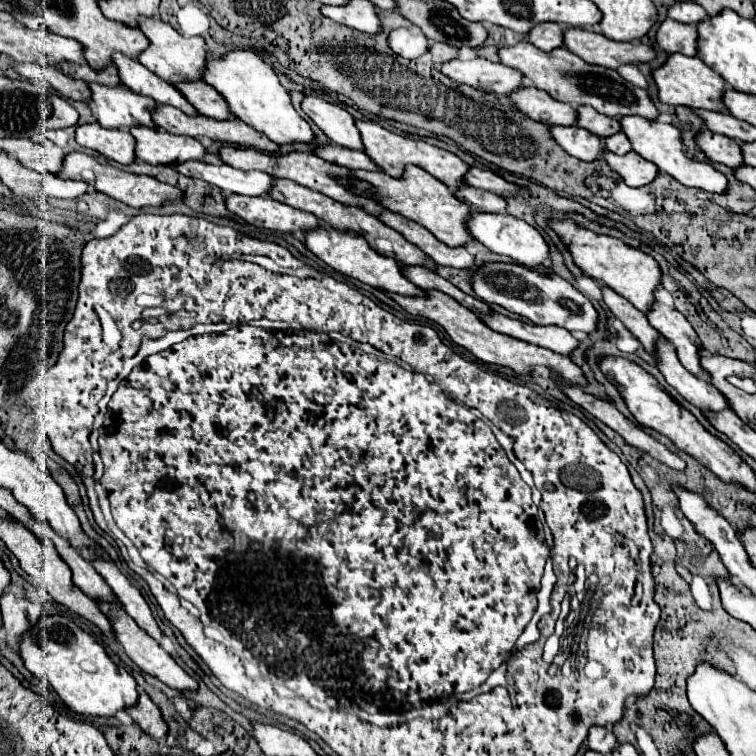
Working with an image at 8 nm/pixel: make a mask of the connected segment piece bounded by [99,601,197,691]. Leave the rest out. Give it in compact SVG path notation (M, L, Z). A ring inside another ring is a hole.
M117 601L117 603L99 603L99 609L101 609L101 613L109 619L111 629L113 629L113 633L115 633L115 639L121 643L121 647L125 649L125 653L129 655L129 659L131 659L141 671L145 671L145 673L157 677L157 679L163 681L165 685L169 685L169 687L173 687L173 689L179 689L179 691L185 691L185 689L195 691L195 689L197 689L197 681L195 681L193 677L189 677L189 675L173 661L173 657L159 647L159 643L157 643L153 637L149 637L143 629L137 629L135 621L125 613L125 609L123 609L123 605L121 605L119 601Z

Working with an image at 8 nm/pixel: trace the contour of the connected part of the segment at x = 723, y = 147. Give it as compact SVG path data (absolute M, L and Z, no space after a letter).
M705 129L697 135L697 143L711 161L723 163L731 169L737 169L737 167L745 165L741 145L737 141L729 139L729 137L721 137L721 135L711 133L709 129Z

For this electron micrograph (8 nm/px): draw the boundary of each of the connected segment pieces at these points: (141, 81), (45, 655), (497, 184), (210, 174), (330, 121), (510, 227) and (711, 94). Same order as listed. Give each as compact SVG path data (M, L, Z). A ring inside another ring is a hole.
M113 53L113 63L119 71L121 83L127 85L129 89L133 89L135 93L147 95L147 97L155 99L157 103L173 105L173 107L181 109L183 113L197 113L189 105L189 101L185 101L185 97L181 97L181 93L171 83L167 83L161 77L157 77L155 73L151 73L137 59L127 57L123 53Z
M43 615L41 621L21 635L19 655L35 677L53 685L65 705L81 715L113 717L119 709L129 709L137 703L137 683L121 667L117 667L105 649L79 625L63 615Z
M469 167L469 171L463 177L465 185L477 187L477 189L485 189L485 191L493 191L493 193L517 193L521 191L521 187L507 183L503 177L499 177L497 173L493 173L491 169L481 169L481 167Z
M183 161L177 163L175 169L193 179L203 179L227 193L239 193L239 195L267 195L269 185L275 181L263 171L243 171L243 169L233 169L225 163L221 165L211 165L203 161Z
M305 95L301 109L333 143L359 151L363 149L361 135L355 129L355 119L343 107L333 105L323 97Z
M473 211L467 221L465 221L465 227L469 231L469 235L479 241L481 245L485 245L489 251L497 253L497 255L505 255L525 267L537 267L541 265L541 261L549 259L549 247L545 243L545 239L541 237L541 233L527 225L525 221L517 219L517 217L511 217L507 213L479 213L479 211Z
M669 55L667 63L653 73L653 79L659 87L659 99L669 105L681 105L689 109L705 109L705 111L727 111L723 103L725 81L709 69L699 57L685 57L685 55Z

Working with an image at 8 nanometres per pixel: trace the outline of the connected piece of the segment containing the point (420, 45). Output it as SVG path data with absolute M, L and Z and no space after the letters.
M395 29L389 35L389 47L405 57L405 59L417 59L423 53L429 51L429 41L427 37L423 37L423 33L413 31L413 29Z

